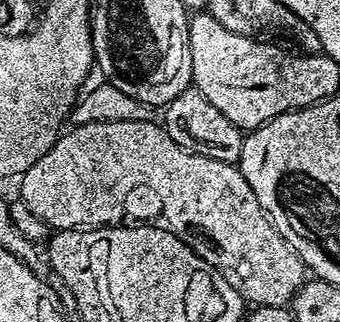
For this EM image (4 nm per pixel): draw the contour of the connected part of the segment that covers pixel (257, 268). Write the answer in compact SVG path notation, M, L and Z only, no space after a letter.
M156 120L86 122L71 128L73 130L65 129L50 152L46 152L46 156L42 156L42 160L33 164L19 179L19 199L53 231L119 226L125 220L136 224L163 220L173 231L193 230L191 241L195 243L196 253L217 270L231 275L249 303L288 306L303 288L306 281L304 261L294 253L290 244L286 244L286 240L282 240L278 228L274 228L272 219L262 204L258 204L254 188L246 184L246 176L242 176L239 165L210 160L210 156L198 156L198 152L190 152L174 144L163 125Z

